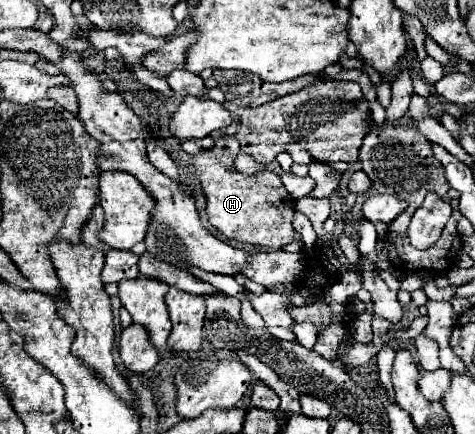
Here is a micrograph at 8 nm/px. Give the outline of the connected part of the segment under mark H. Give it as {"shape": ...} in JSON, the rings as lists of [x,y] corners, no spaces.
{"shape":[[[205,151],[201,155],[195,155],[191,163],[195,167],[195,175],[207,199],[205,205],[207,219],[221,235],[225,235],[225,239],[271,247],[271,249],[279,249],[281,245],[293,241],[295,229],[291,221],[295,205],[293,197],[285,191],[277,175],[269,173],[269,175],[251,177],[243,173],[231,173],[227,167],[233,165],[233,159],[215,151]]]}

